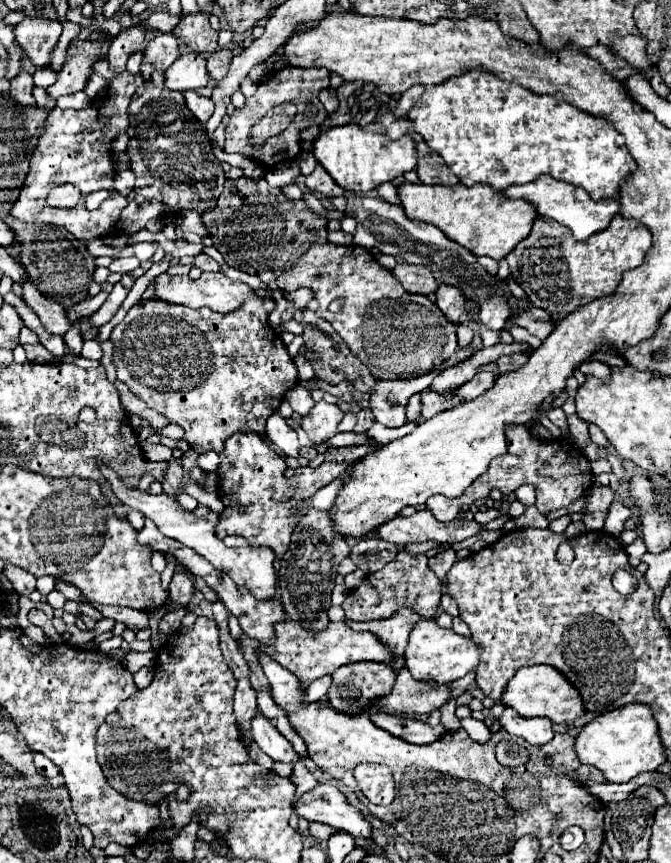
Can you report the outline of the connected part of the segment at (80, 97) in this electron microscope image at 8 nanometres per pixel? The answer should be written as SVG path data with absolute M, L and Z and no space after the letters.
M85 92L67 94L67 96L61 96L61 98L57 100L57 106L59 106L59 108L75 108L75 110L79 110L79 108L85 108L85 106L89 106L89 104L91 104L91 100L85 96Z

